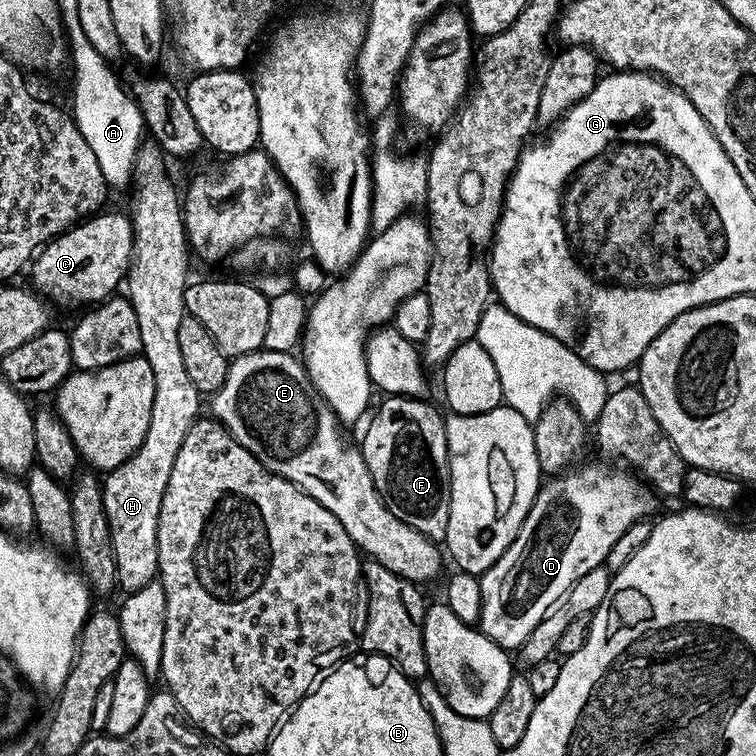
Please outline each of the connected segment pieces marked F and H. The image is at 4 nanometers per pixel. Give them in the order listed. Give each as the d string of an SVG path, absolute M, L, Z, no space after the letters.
M388 396L385 404L371 413L372 421L368 424L368 429L364 432L364 441L359 441L358 447L360 453L364 456L366 466L370 470L370 478L374 478L374 486L380 492L380 497L384 500L384 505L390 510L390 514L394 514L394 518L398 518L402 522L406 522L406 526L414 526L414 530L418 530L425 536L427 540L433 542L443 542L446 538L446 526L450 518L450 482L448 480L448 443L446 442L446 426L444 425L446 416L443 411L439 412L432 404L427 404L427 399L413 398L410 396Z
M148 138L140 145L140 149L136 151L136 167L134 169L134 184L136 186L136 197L132 200L132 212L130 211L130 219L132 221L132 260L128 263L128 274L126 277L126 299L134 306L134 314L138 314L138 334L142 334L142 346L140 351L146 358L146 362L150 362L150 370L152 371L152 382L154 384L154 406L147 409L150 414L150 430L146 430L146 438L142 442L142 446L136 451L130 459L122 462L122 466L113 468L111 472L103 477L102 483L104 486L104 501L106 502L106 518L110 518L110 538L114 538L114 562L118 562L118 578L116 583L121 593L127 594L142 590L142 586L146 586L151 580L157 579L158 576L158 510L162 506L162 494L166 494L166 482L170 482L170 470L174 470L174 458L178 458L178 449L182 447L182 438L186 438L186 430L190 430L190 426L201 415L200 400L202 400L201 392L196 389L194 382L190 382L189 376L186 375L186 366L182 363L182 349L178 346L178 325L182 323L182 318L185 316L184 311L184 291L188 289L190 277L188 277L188 256L190 260L190 249L188 247L188 235L184 229L184 210L182 207L182 196L172 186L171 180L168 178L164 163L166 157L164 151L159 148L155 140Z

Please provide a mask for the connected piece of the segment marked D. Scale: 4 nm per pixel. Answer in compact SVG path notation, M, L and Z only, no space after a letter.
M588 464L585 468L576 466L545 479L514 542L510 542L502 558L498 558L498 562L491 564L480 576L482 614L478 627L499 648L519 650L534 626L542 622L550 606L557 604L571 590L574 582L582 578L582 574L590 574L590 570L601 567L607 561L610 546L614 546L614 542L618 542L618 538L622 538L622 534L626 534L634 522L653 515L651 512L656 508L657 493L639 475L620 466L604 464Z

